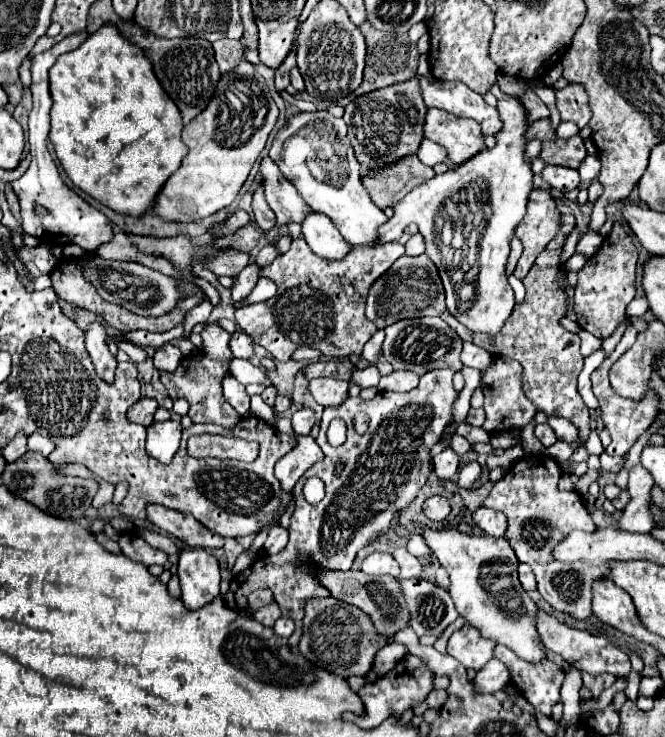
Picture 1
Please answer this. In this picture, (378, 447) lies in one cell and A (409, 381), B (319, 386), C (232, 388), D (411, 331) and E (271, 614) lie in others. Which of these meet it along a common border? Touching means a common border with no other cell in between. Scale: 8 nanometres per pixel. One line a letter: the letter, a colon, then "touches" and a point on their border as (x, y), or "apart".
A: touches (402, 391)
B: touches (337, 404)
C: apart
D: touches (438, 369)
E: touches (278, 607)

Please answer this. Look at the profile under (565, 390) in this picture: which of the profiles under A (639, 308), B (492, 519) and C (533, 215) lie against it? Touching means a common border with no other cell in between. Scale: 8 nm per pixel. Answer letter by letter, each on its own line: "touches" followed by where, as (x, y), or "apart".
A: apart
B: apart
C: touches (545, 248)

